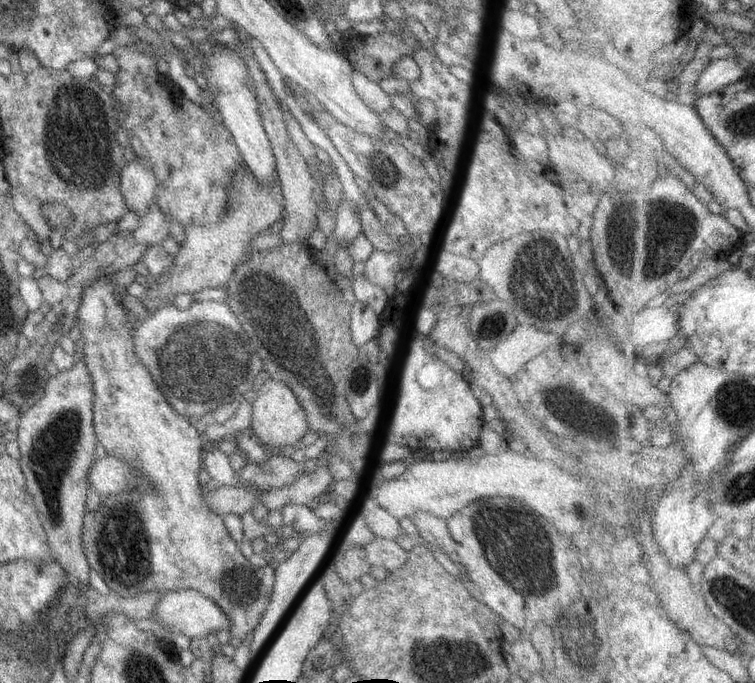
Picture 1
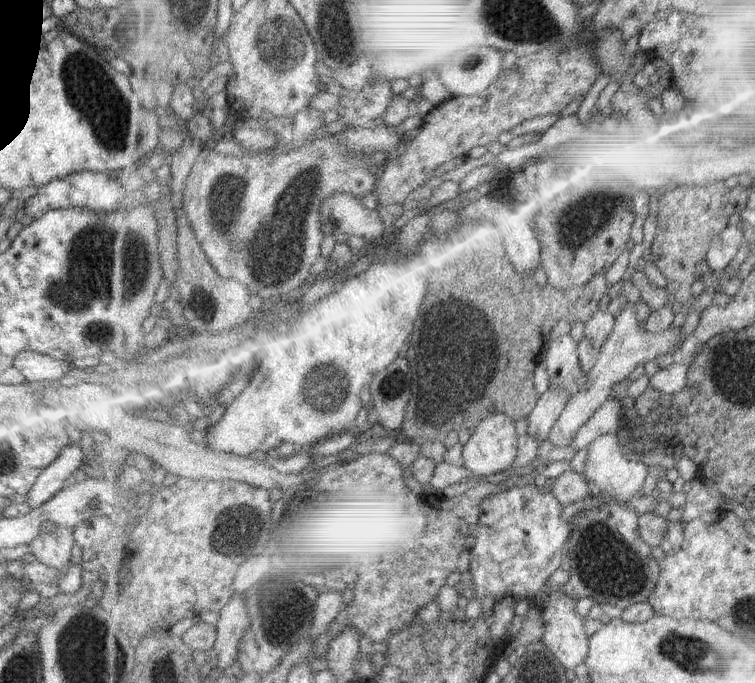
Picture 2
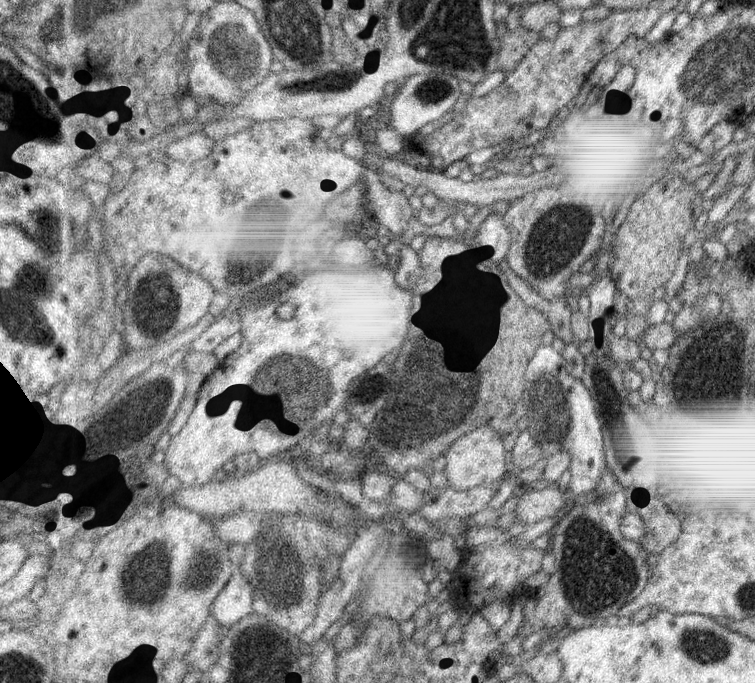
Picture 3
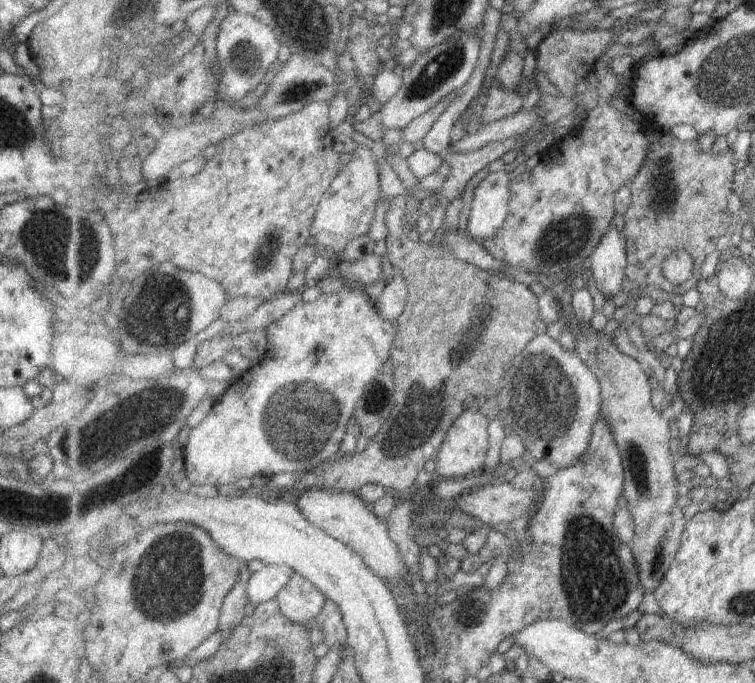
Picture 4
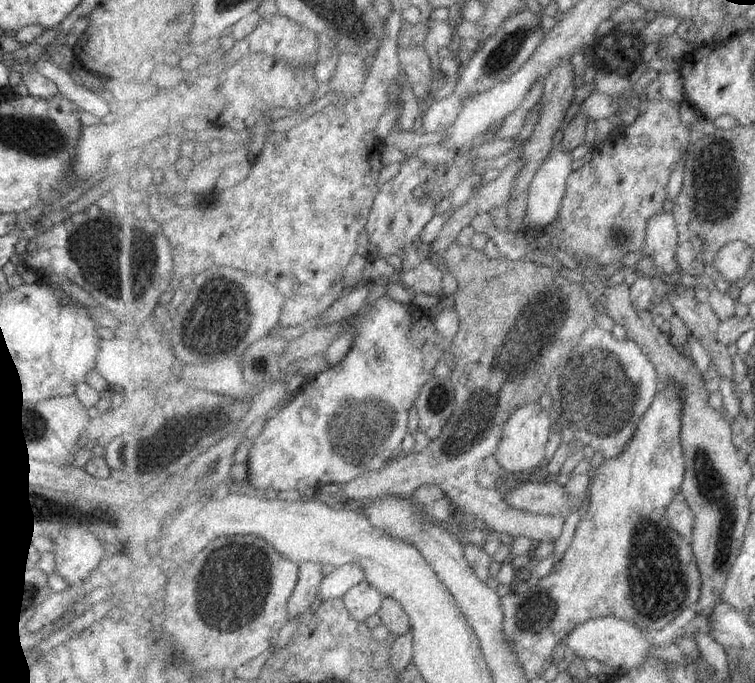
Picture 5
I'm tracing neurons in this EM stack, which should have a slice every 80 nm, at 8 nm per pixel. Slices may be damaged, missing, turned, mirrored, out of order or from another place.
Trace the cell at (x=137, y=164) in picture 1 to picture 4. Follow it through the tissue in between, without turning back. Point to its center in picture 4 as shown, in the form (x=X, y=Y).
(x=609, y=261)

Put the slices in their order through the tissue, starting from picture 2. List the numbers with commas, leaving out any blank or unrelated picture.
2, 3, 4, 5, 1

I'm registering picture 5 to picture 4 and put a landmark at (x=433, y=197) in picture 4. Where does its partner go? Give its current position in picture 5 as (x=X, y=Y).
(x=484, y=198)

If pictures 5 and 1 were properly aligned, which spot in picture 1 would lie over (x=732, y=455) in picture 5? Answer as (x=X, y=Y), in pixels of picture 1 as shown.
(x=44, y=407)

